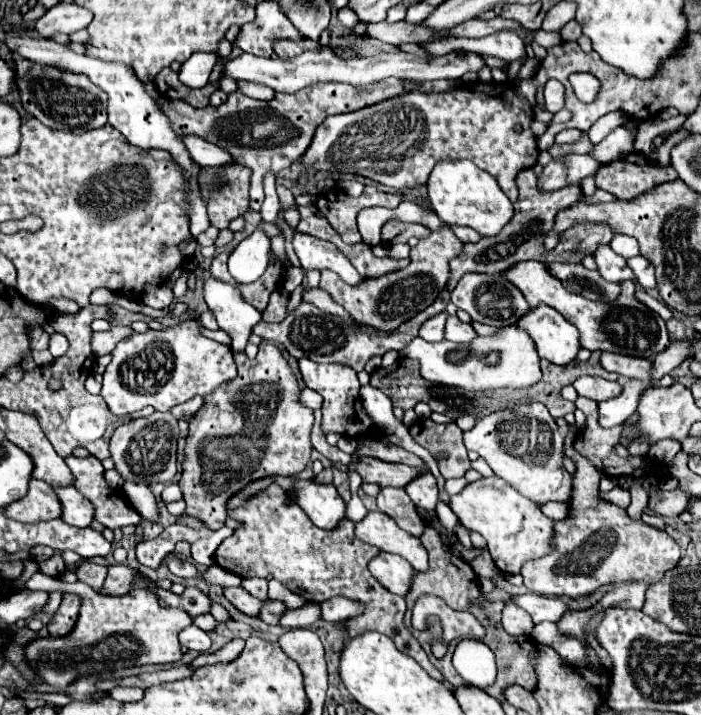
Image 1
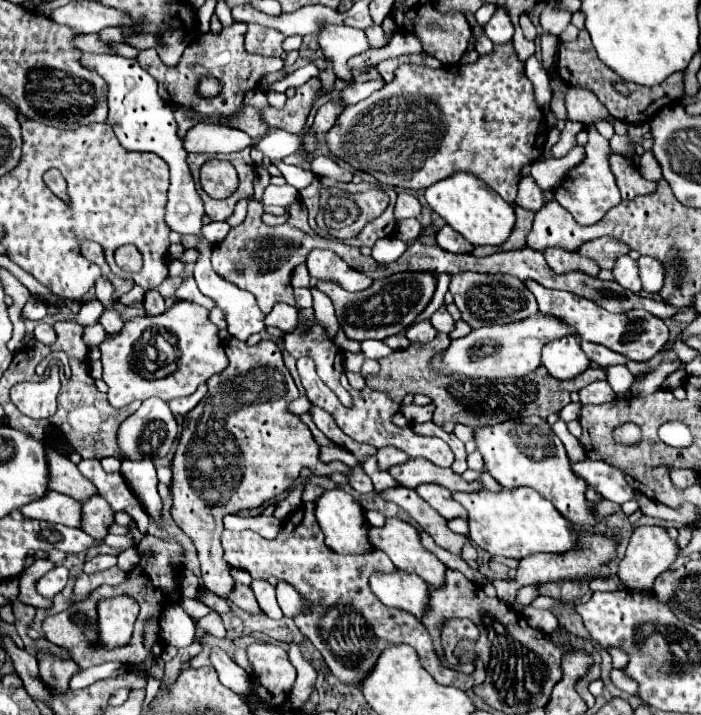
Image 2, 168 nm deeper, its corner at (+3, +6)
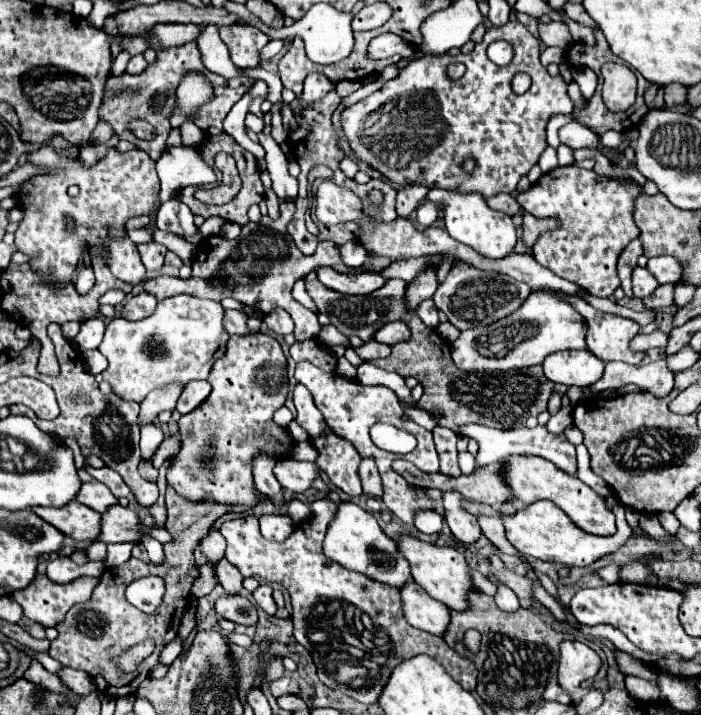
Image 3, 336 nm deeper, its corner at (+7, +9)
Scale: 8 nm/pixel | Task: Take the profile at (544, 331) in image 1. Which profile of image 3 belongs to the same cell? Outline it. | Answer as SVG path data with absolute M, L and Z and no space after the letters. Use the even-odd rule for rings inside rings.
M559 350L543 360L543 372L551 382L583 388L601 378L603 362L589 350Z

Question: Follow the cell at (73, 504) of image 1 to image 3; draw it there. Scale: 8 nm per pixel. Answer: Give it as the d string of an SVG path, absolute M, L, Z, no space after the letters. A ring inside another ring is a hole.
M121 504L109 506L101 514L101 532L97 536L99 542L131 542L141 540L141 532L137 530L139 518L129 508L123 508Z

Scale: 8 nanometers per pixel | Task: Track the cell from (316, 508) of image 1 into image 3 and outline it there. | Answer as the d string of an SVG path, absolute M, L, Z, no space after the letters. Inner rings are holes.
M355 502L337 504L337 512L335 512L333 520L329 522L329 528L325 534L323 552L327 558L339 562L341 566L345 566L349 570L363 572L365 576L369 576L373 580L379 580L379 582L385 582L385 584L391 584L397 588L401 588L401 584L411 580L409 564L401 558L401 554L397 554L395 540L387 538L383 534L383 530L379 528L375 516L371 512L365 512Z

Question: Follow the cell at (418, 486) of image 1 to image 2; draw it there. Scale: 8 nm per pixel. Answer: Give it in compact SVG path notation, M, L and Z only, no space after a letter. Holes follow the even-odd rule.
M419 485L415 491L417 491L417 495L419 495L421 499L425 499L425 501L427 501L441 517L445 517L447 521L457 519L457 517L469 519L467 513L465 513L465 507L459 505L459 503L453 499L453 495L451 495L449 489L441 489L441 485Z

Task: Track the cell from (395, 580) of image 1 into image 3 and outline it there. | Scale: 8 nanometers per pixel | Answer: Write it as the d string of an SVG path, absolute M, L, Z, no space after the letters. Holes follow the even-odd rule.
M409 580L405 586L401 586L401 602L403 602L403 614L405 620L429 634L443 636L447 624L449 624L449 608L443 602L433 600L425 590Z

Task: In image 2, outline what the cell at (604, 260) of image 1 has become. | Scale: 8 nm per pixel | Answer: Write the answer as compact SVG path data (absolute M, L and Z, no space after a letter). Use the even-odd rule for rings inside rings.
M623 255L617 259L617 265L613 269L613 275L617 279L617 283L633 293L641 291L641 279L639 279L639 271L637 271L637 263L629 257Z

